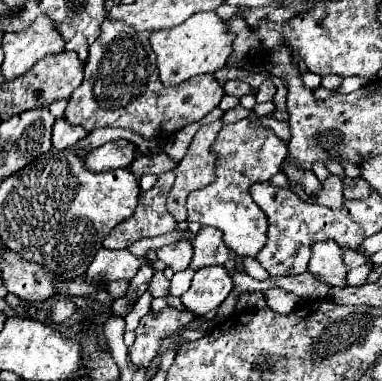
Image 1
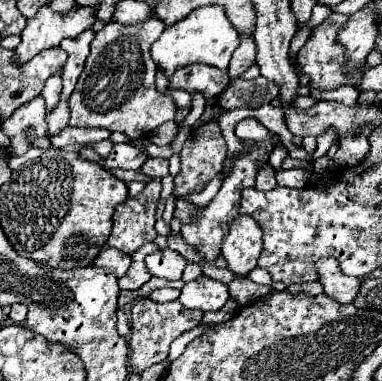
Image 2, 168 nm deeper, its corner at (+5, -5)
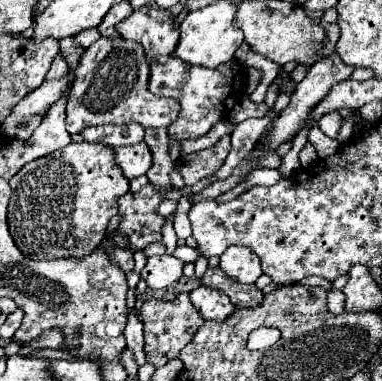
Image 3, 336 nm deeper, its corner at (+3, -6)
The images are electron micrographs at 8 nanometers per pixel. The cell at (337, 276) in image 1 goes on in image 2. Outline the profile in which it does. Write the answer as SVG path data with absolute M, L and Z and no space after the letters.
M321 257L317 261L317 273L325 295L339 303L351 303L361 287L361 279L345 275L333 257Z

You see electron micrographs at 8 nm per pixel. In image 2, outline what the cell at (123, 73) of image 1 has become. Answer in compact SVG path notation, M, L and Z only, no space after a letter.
M153 17L141 25L129 27L111 21L95 33L85 69L69 97L69 125L121 131L131 139L141 139L177 115L177 105L171 97L161 95L155 87L157 71L149 53L151 43L155 43L163 29L165 25Z

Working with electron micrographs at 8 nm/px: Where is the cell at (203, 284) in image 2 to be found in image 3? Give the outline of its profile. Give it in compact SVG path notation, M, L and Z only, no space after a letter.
M209 286L195 288L191 292L191 302L197 308L197 312L203 316L203 320L223 322L227 320L227 316L231 316L231 312L237 310L221 290L215 290Z

